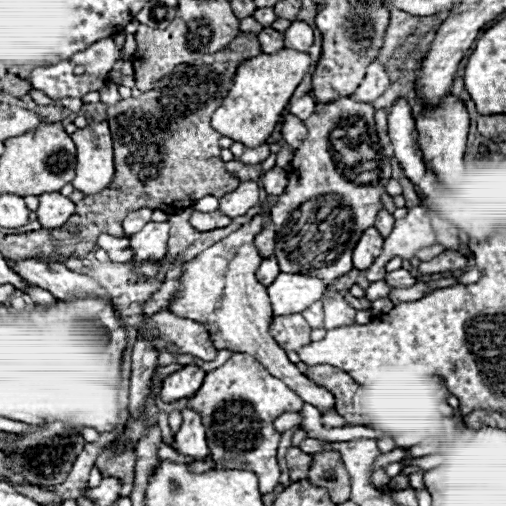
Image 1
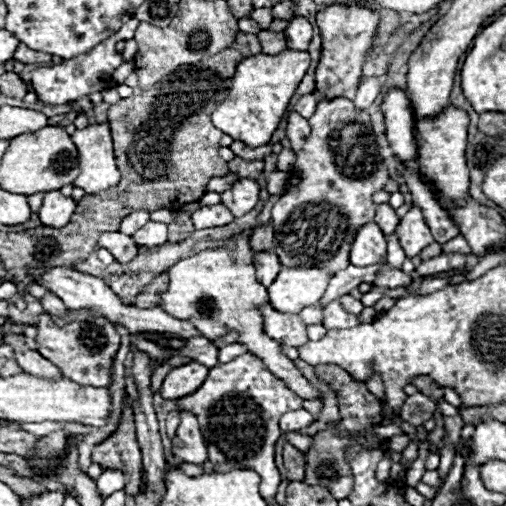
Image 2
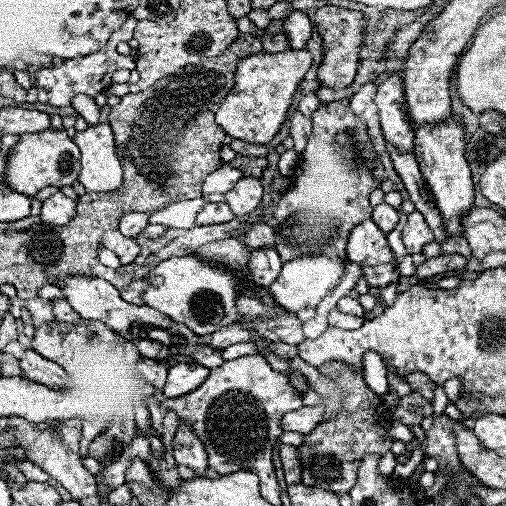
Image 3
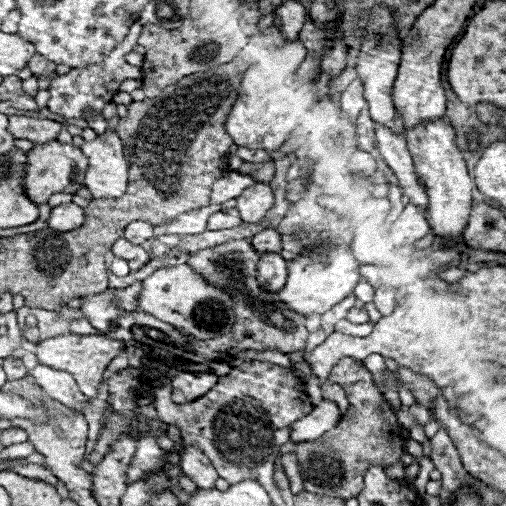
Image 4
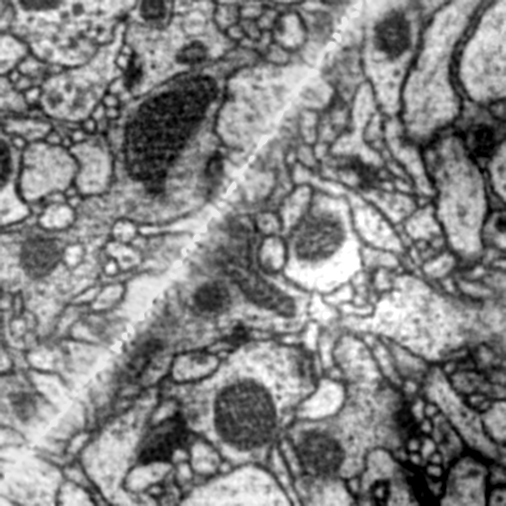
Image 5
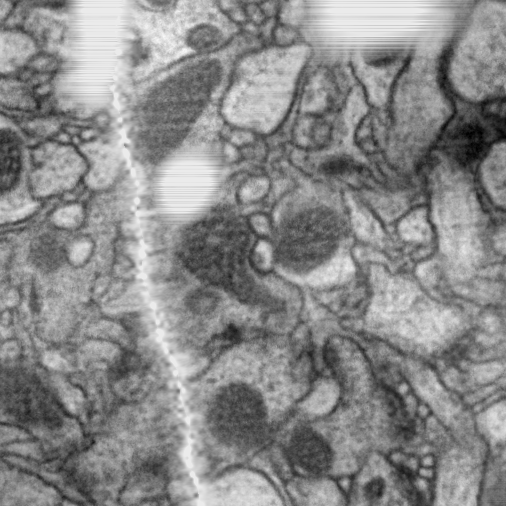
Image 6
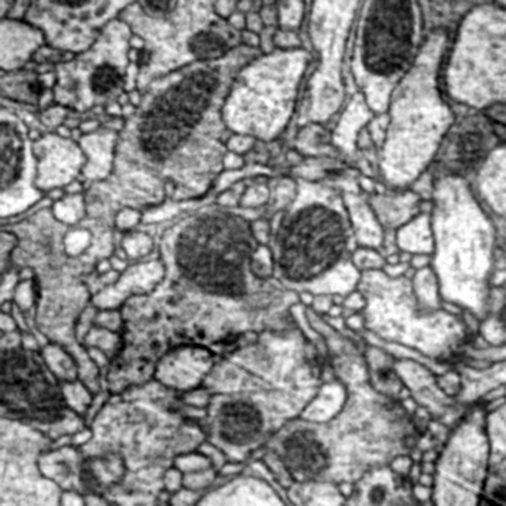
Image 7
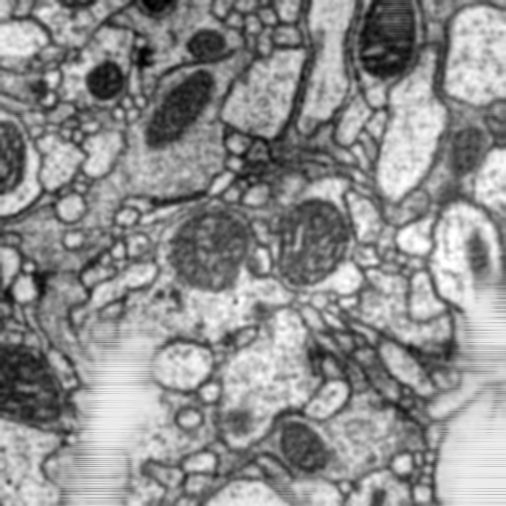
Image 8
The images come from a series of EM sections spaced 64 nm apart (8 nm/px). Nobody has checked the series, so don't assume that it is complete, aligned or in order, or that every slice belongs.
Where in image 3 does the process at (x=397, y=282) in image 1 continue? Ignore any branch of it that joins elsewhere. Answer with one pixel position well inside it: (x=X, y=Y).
(x=379, y=276)

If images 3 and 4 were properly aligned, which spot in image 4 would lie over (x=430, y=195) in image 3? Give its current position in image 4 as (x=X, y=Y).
(x=424, y=187)

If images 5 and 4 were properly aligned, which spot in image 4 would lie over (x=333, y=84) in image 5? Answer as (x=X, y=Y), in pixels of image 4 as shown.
(x=321, y=87)

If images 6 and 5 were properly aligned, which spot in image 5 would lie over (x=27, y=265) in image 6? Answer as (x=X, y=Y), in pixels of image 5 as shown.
(x=19, y=267)

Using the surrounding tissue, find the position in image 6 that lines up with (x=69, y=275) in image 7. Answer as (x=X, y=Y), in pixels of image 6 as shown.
(x=70, y=282)

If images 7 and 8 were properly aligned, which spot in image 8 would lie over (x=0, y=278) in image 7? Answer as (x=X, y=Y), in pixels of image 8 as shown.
(x=0, y=278)

